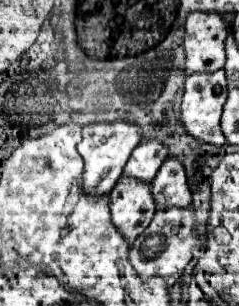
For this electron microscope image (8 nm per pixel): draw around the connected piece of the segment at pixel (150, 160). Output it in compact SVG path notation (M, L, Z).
M146 140L142 144L138 144L138 148L132 152L126 168L124 168L124 176L132 176L144 182L154 180L158 168L162 166L162 162L168 158L166 152L166 144L158 142L158 140Z

